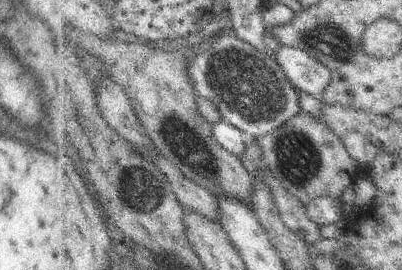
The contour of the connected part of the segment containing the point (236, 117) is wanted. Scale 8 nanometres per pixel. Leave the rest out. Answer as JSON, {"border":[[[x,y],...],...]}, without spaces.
{"border":[[[234,32],[222,35],[208,52],[192,60],[192,79],[198,95],[212,101],[221,112],[222,119],[243,129],[249,136],[266,137],[282,129],[293,117],[304,113],[300,105],[298,87],[288,77],[284,68],[269,54],[260,51],[255,45],[244,41]]]}

